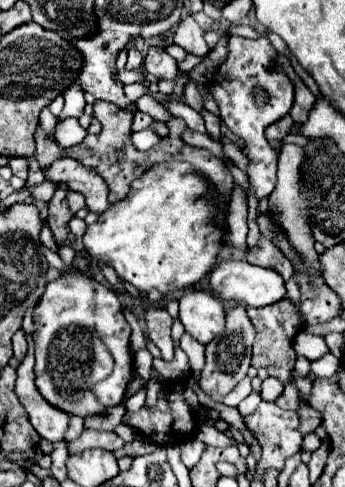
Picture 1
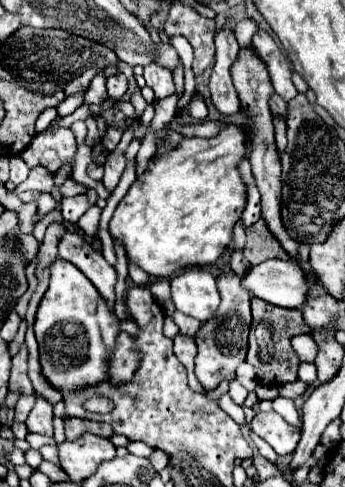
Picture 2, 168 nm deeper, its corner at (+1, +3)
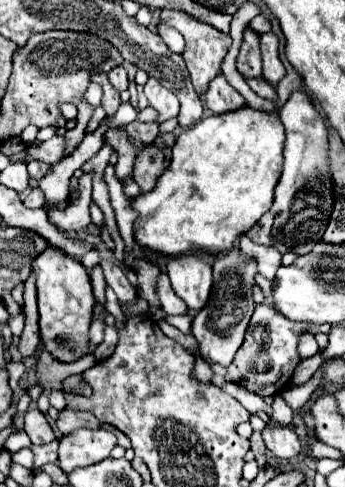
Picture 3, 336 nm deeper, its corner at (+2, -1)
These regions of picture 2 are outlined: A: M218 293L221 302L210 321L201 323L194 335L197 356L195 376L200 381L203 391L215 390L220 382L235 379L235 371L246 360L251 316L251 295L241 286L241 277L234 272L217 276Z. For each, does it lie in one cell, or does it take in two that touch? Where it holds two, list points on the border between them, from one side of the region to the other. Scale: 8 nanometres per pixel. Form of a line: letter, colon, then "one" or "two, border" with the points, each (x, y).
A: one

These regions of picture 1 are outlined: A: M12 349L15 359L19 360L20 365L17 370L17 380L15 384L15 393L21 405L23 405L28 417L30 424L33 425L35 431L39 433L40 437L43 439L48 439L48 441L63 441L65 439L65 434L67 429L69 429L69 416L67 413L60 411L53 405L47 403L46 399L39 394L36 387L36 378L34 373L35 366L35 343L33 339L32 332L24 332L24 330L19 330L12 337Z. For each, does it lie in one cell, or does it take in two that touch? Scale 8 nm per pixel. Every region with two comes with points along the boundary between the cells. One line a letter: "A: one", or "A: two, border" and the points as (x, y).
A: two, border (25, 332), (24, 339), (27, 344), (27, 350), (21, 362)

